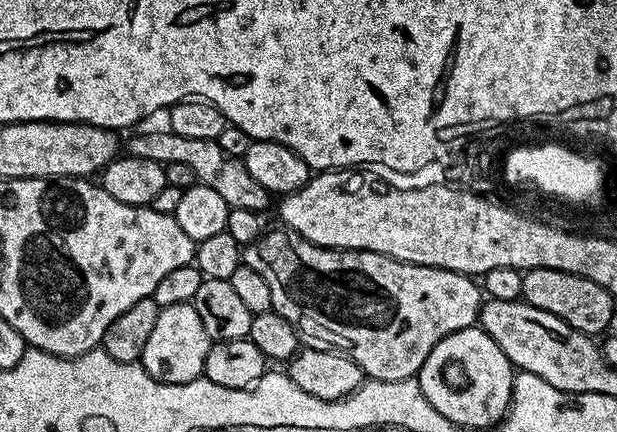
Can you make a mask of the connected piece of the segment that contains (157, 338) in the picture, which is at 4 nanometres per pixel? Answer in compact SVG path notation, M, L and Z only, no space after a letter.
M166 305L160 310L158 323L154 323L154 331L146 342L146 351L142 351L139 364L143 365L153 379L167 385L185 385L191 381L199 381L204 371L209 344L206 327L202 327L202 319L193 305Z

